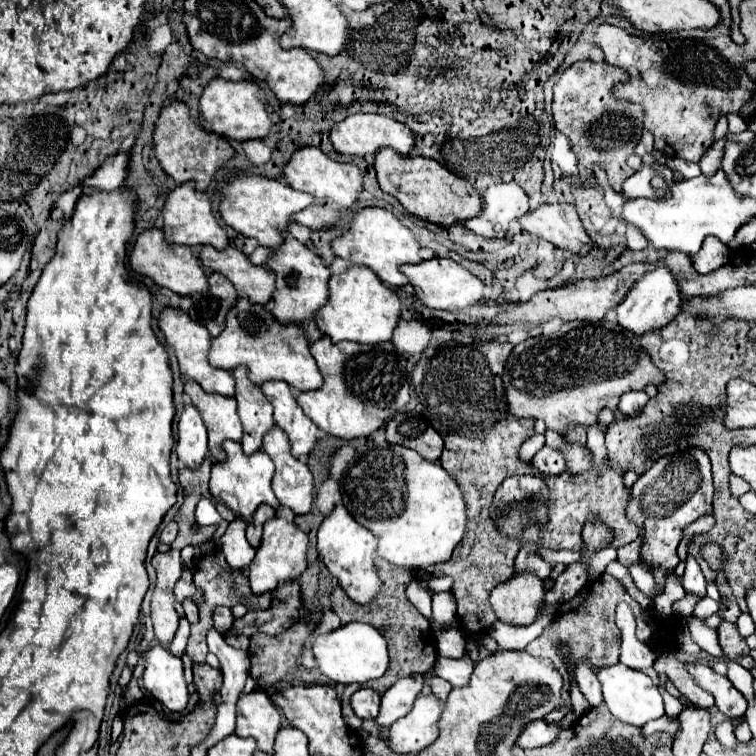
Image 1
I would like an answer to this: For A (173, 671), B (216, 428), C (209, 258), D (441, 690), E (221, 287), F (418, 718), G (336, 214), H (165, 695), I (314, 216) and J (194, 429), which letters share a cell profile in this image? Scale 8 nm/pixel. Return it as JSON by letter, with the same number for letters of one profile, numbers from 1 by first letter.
{"A":1,"B":2,"C":3,"D":4,"E":5,"F":6,"G":7,"H":1,"I":7,"J":8}

